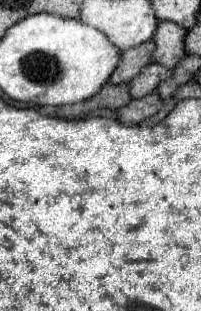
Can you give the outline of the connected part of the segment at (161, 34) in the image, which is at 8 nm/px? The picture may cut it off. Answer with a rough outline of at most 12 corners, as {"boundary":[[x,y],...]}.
{"boundary":[[159,22],[153,62],[173,68],[183,52],[185,28]]}

